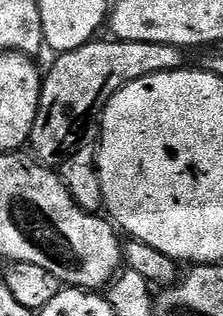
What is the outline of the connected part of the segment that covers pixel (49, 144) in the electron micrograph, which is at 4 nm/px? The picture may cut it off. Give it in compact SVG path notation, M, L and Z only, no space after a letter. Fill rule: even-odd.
M107 39L87 41L69 53L59 54L56 62L43 74L40 87L40 106L34 119L31 156L39 164L49 167L59 166L69 153L85 144L83 129L88 120L99 118L108 105L108 100L131 81L142 79L155 73L169 73L175 69L185 68L185 50L166 43L130 43Z

